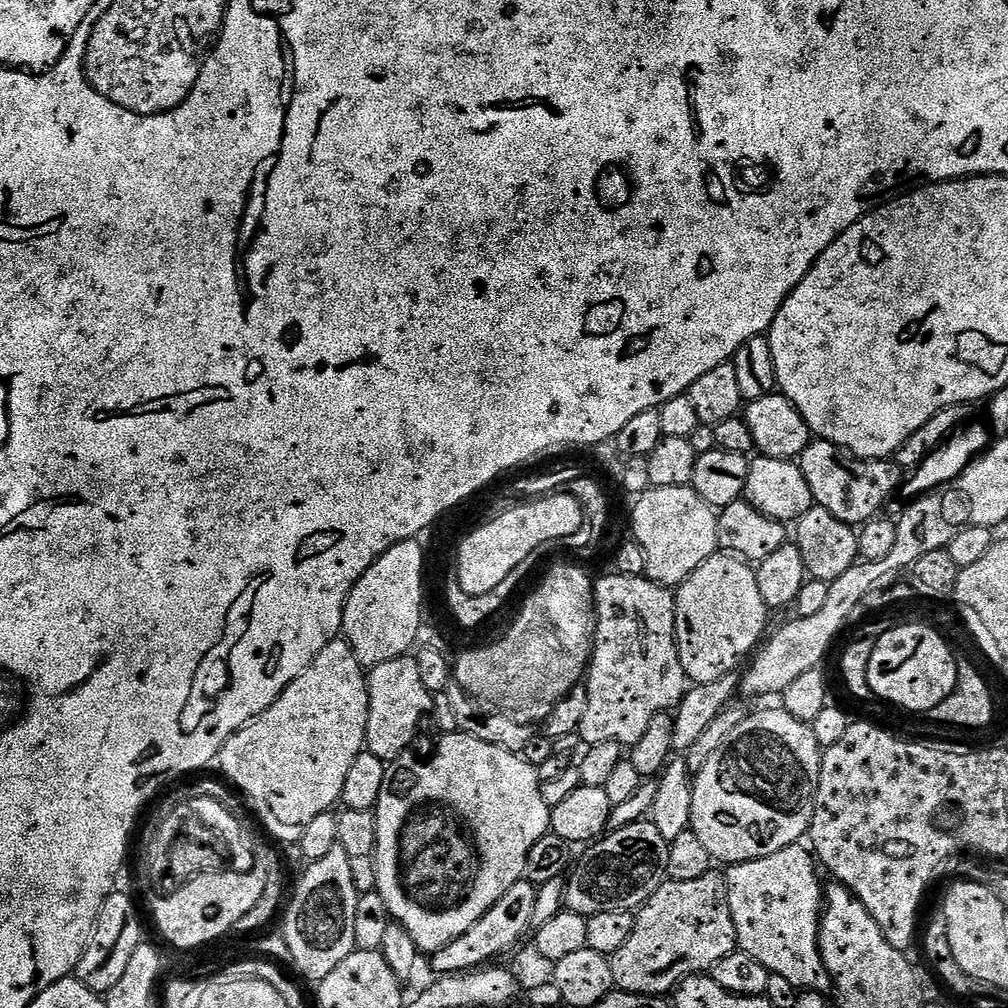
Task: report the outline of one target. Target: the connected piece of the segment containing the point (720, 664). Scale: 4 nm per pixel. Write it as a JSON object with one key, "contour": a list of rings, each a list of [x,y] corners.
{"contour":[[[717,554],[706,558],[706,562],[698,566],[698,570],[694,570],[678,585],[675,594],[678,658],[682,662],[685,677],[693,685],[718,682],[718,678],[733,675],[737,671],[735,668],[744,659],[749,659],[748,651],[752,647],[755,649],[765,639],[764,627],[768,624],[770,610],[766,602],[762,602],[756,568],[749,561],[731,554]]]}

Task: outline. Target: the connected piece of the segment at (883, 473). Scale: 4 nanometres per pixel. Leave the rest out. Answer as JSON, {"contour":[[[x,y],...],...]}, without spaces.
{"contour":[[[813,439],[798,457],[806,486],[810,486],[815,507],[830,510],[834,518],[853,526],[863,526],[881,515],[884,503],[900,488],[902,469],[891,459],[862,460],[858,456],[831,444],[828,440]]]}

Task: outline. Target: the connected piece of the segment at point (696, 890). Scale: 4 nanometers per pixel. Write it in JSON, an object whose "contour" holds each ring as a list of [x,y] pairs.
{"contour":[[[719,870],[707,872],[702,878],[693,880],[665,880],[663,886],[635,913],[636,925],[626,938],[626,943],[613,952],[612,983],[619,991],[664,998],[679,988],[681,982],[691,976],[711,973],[712,967],[731,952],[737,951],[734,918],[730,914],[728,881]]]}

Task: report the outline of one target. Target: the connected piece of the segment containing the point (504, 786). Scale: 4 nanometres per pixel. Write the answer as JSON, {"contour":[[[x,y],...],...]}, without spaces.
{"contour":[[[452,730],[449,736],[444,736],[440,740],[440,745],[436,748],[432,760],[423,764],[420,760],[411,760],[411,755],[405,754],[399,761],[391,765],[392,768],[387,772],[385,761],[378,759],[373,752],[362,751],[358,758],[354,758],[354,766],[346,774],[346,782],[342,782],[342,794],[339,803],[347,810],[366,810],[375,811],[376,821],[378,822],[378,842],[376,843],[376,893],[386,902],[386,910],[390,910],[393,921],[401,924],[414,938],[414,942],[420,948],[421,953],[431,954],[442,950],[454,938],[462,938],[482,914],[494,906],[527,873],[528,855],[530,850],[534,850],[534,842],[538,842],[543,836],[550,832],[550,809],[546,802],[542,802],[542,776],[539,776],[537,765],[529,764],[523,755],[506,750],[502,746],[494,746],[490,742],[482,742],[470,734],[459,730]]]}

